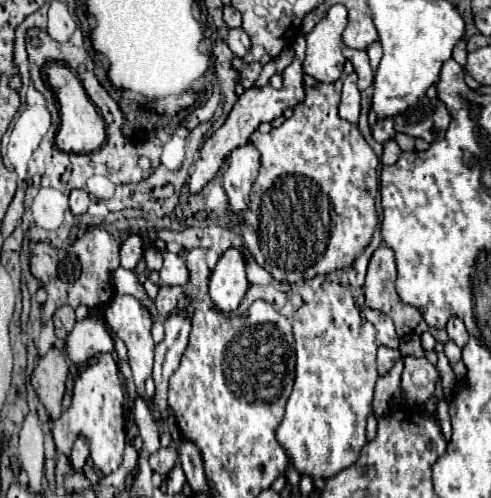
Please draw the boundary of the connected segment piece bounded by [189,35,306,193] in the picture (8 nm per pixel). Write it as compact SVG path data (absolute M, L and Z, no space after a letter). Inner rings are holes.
M300 35L299 39L295 41L295 57L293 57L293 63L285 69L285 75L283 75L283 87L281 89L273 89L271 85L265 85L263 89L247 89L239 101L233 105L229 117L225 119L225 123L213 131L213 135L203 143L203 159L193 163L191 167L191 177L189 177L189 189L191 193L199 193L203 189L205 183L209 183L215 173L219 171L219 167L223 165L223 161L231 155L231 151L235 151L235 147L241 147L243 143L249 141L249 135L263 123L263 121L273 121L277 117L283 115L285 109L293 109L295 105L299 105L303 99L305 99L305 81L303 81L303 60L306 52L306 40L304 35Z

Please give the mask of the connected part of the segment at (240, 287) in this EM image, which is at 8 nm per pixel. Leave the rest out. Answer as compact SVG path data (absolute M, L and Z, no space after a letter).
M237 249L225 251L209 277L209 297L221 313L233 313L247 289L249 281L245 277L243 255Z

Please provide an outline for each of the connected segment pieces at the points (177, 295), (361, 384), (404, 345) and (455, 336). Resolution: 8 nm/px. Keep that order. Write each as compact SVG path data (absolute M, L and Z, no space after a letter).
M161 285L159 287L159 295L155 299L155 307L157 307L157 319L159 321L167 321L171 317L171 313L177 309L177 303L185 297L183 287L169 287L169 285Z
M327 281L317 291L315 301L301 305L293 317L293 335L295 335L295 355L297 355L297 373L293 393L285 407L285 417L277 427L277 439L285 447L291 463L301 475L331 477L339 471L347 469L359 457L359 451L367 443L365 439L365 423L371 413L373 389L377 381L377 339L371 323L363 321L361 311L351 295L351 291L343 285L329 285Z
M415 333L407 335L407 339L401 339L401 345L399 345L399 351L401 355L411 355L415 357L422 357L425 354L425 351L421 344L421 339Z
M451 317L451 319L449 319L449 323L447 323L447 335L449 335L449 339L455 341L459 347L465 347L465 343L467 343L467 339L469 339L469 333L467 333L463 321L457 319L457 317Z

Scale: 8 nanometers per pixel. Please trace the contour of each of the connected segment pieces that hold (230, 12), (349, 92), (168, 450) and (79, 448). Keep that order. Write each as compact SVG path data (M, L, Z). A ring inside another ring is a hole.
M225 7L225 11L223 11L223 19L225 19L225 23L227 23L229 29L241 27L241 15L239 15L239 11L233 9L233 7Z
M351 73L343 79L343 97L339 103L339 117L357 125L361 113L361 95L357 89L357 75Z
M161 447L155 455L151 455L151 469L167 477L167 473L175 467L177 463L177 451L173 447Z
M79 437L73 443L73 451L71 451L71 465L73 465L73 469L83 471L83 465L85 465L87 457L89 457L89 443L87 443L87 439Z

